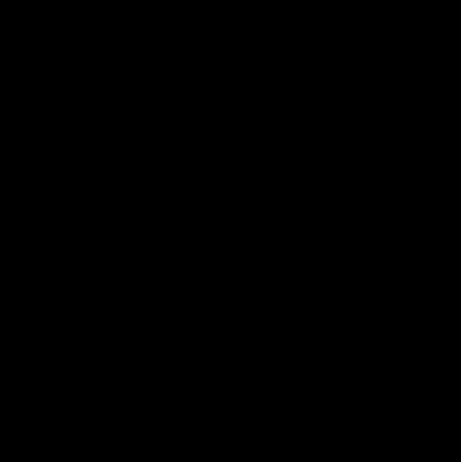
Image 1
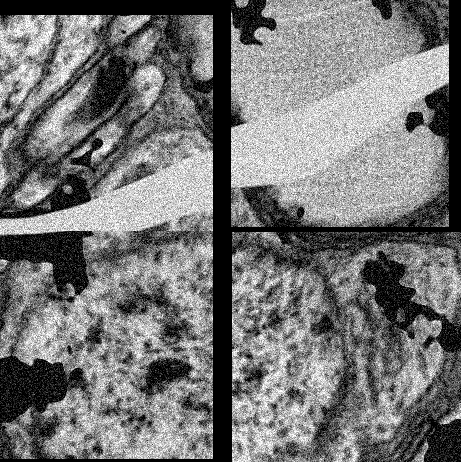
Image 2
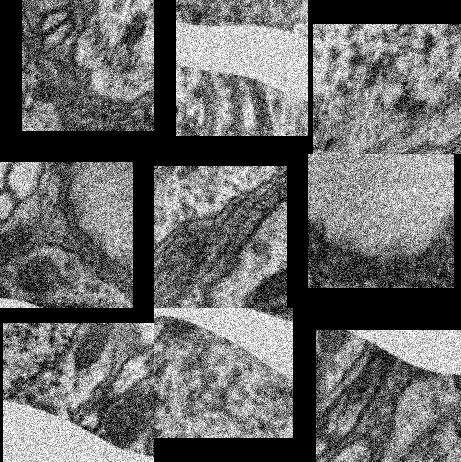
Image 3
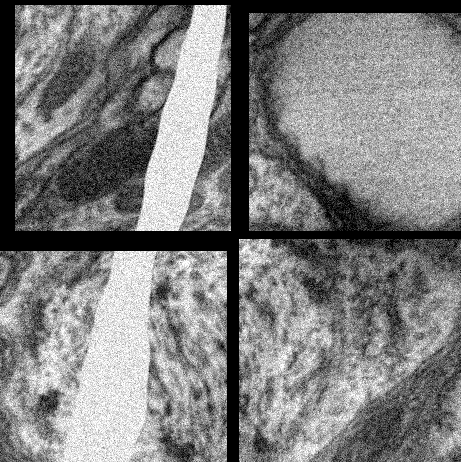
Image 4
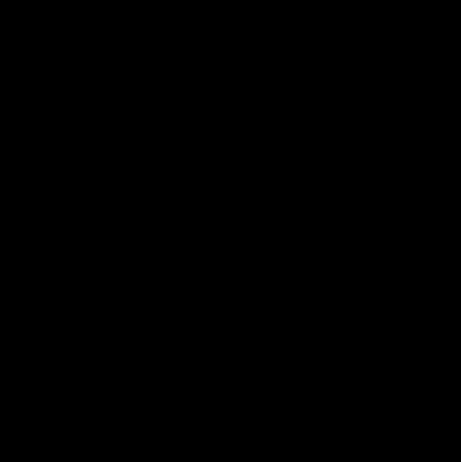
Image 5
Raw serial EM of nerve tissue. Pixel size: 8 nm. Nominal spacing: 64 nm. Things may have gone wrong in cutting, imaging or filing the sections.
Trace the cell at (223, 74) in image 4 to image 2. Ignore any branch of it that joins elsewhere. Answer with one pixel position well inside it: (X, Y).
(148, 80)

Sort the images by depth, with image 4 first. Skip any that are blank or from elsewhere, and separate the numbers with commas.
4, 3, 2

